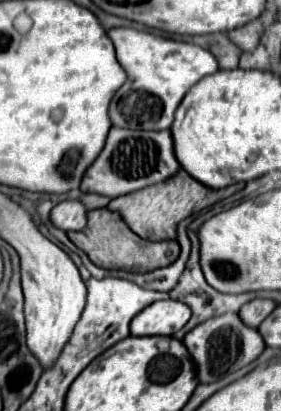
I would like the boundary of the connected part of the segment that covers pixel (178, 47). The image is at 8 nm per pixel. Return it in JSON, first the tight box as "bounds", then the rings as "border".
{"bounds":[106,27,218,131],"border":[[[114,27],[108,29],[106,35],[114,43],[118,63],[126,71],[126,81],[114,93],[108,107],[112,127],[148,129],[148,131],[170,129],[174,111],[188,93],[188,89],[202,77],[218,71],[216,57],[210,51],[192,43],[164,39],[130,27]]]}

